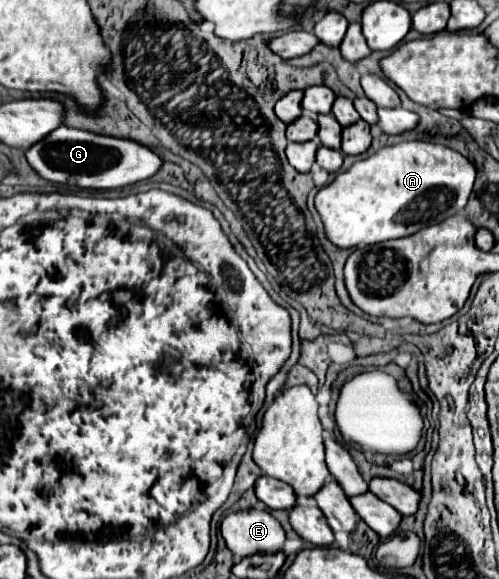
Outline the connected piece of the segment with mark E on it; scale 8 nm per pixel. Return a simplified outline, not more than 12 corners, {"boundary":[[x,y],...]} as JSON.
{"boundary":[[268,509],[230,513],[220,525],[236,557],[278,553],[286,533]]}

